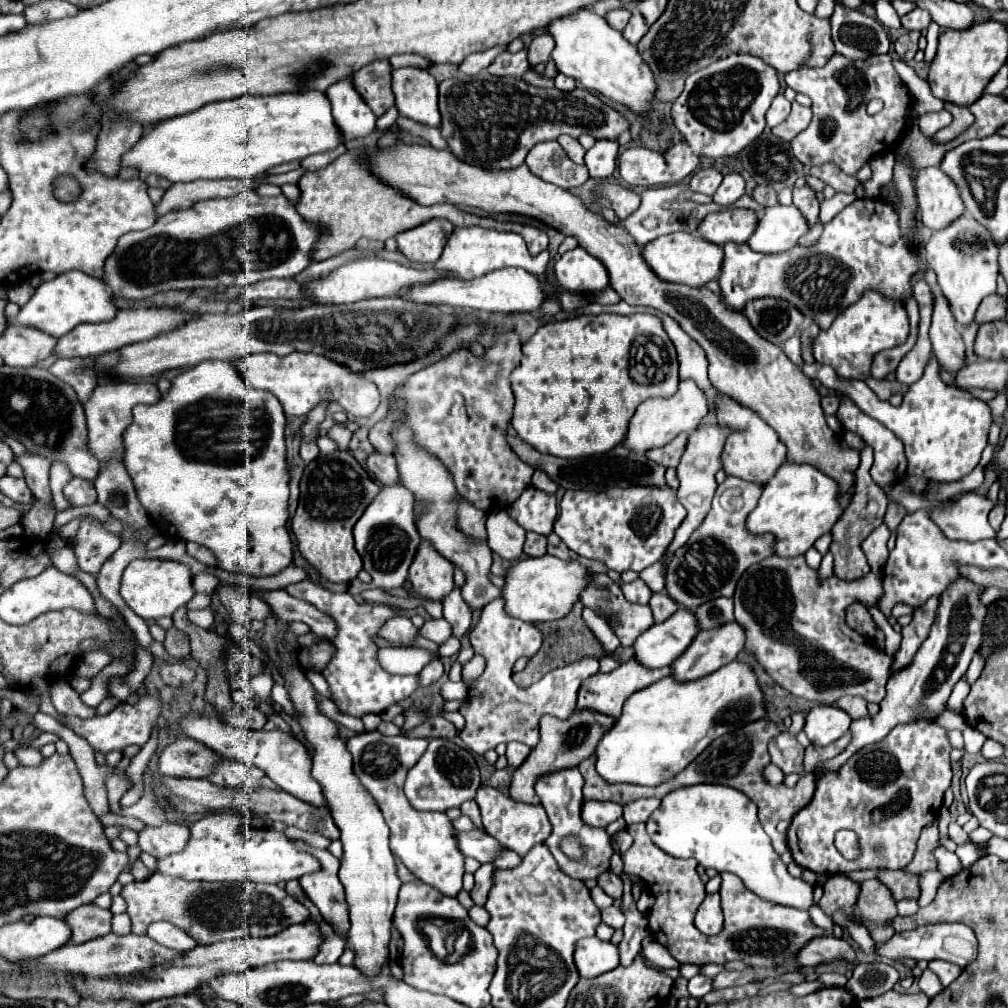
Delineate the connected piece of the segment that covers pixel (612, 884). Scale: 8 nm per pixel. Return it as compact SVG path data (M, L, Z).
M614 872L604 874L604 878L598 878L598 886L604 888L610 896L620 896L622 894L622 882Z

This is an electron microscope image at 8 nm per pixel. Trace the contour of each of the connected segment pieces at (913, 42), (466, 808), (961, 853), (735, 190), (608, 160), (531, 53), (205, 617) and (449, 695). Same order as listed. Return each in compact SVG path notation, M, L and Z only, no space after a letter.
M908 32L894 42L894 50L900 56L900 60L904 60L904 62L914 60L914 54L918 50L918 38L920 38L920 32Z
M468 800L468 802L464 802L464 804L460 806L460 810L462 810L462 814L466 814L466 816L472 820L478 829L484 830L481 822L481 815L480 812L478 812L478 804L476 804L474 800Z
M962 844L962 846L956 848L956 856L960 858L962 868L966 870L968 866L972 866L972 862L976 862L982 856L982 852L978 852L974 844Z
M728 174L728 176L724 176L722 184L718 186L718 190L716 190L716 194L712 198L714 198L716 204L730 206L740 196L744 196L744 186L746 186L746 182L744 182L744 178L740 174Z
M596 140L596 144L586 152L586 166L592 178L610 178L616 168L618 142L616 140Z
M540 34L532 40L532 44L528 46L528 60L532 62L532 68L540 62L548 62L550 54L552 54L552 48L556 46L552 34Z
M210 608L204 610L188 610L188 620L200 628L212 628L214 624L214 614Z
M446 682L446 684L442 684L442 696L446 700L464 698L464 682Z

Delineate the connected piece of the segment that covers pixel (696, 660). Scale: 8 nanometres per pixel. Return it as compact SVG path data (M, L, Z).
M732 622L720 628L702 630L696 634L688 650L670 664L670 678L676 682L698 680L712 674L724 664L730 664L744 650L744 632Z

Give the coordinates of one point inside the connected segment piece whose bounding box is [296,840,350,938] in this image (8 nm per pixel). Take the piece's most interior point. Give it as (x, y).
(324, 888)

